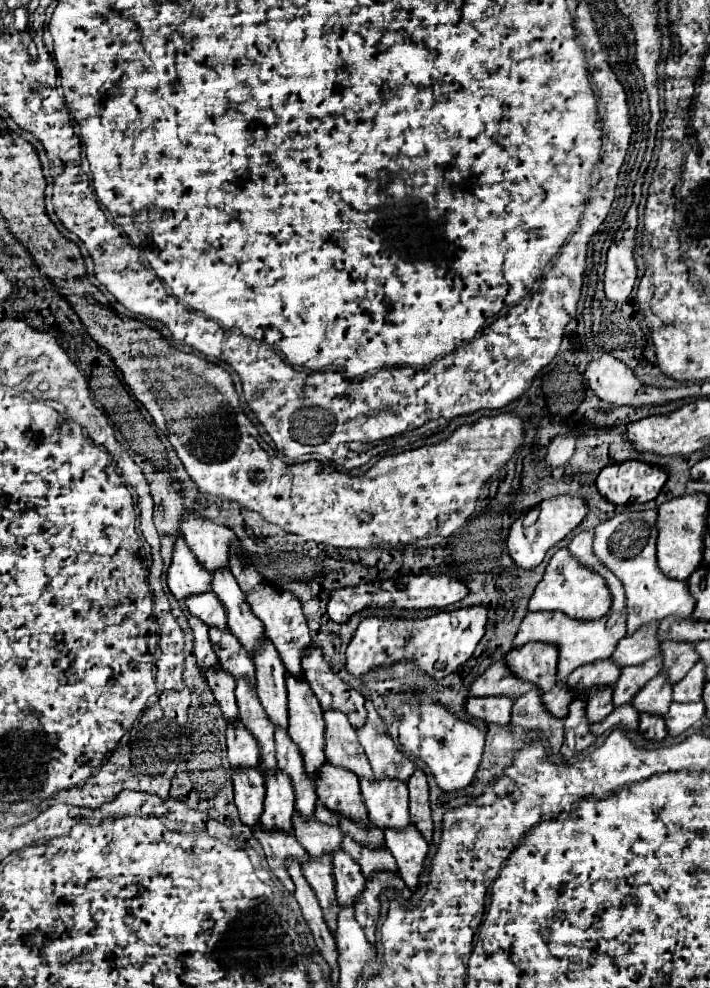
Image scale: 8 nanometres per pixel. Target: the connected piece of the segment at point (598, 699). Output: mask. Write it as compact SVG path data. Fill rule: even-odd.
M601 688L601 692L593 692L593 696L589 696L587 700L587 720L591 724L601 722L605 716L609 716L613 712L613 702L611 702L611 692L613 688Z

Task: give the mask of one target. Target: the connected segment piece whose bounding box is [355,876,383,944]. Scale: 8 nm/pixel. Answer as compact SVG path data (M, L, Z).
M375 876L367 882L365 890L359 894L357 904L355 904L355 918L361 924L361 928L365 930L365 936L371 944L375 944L375 924L379 920L379 912L381 912L381 878Z

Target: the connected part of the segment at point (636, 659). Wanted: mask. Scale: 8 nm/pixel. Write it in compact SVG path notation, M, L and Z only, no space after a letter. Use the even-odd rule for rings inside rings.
M657 626L653 628L641 628L641 632L635 632L633 636L625 636L619 640L611 660L625 668L625 666L637 666L645 660L651 660L659 654L659 640L657 640Z

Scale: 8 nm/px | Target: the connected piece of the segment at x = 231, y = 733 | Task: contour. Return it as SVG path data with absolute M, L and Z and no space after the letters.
M237 722L237 728L227 728L227 758L233 770L257 768L257 744L241 722Z

